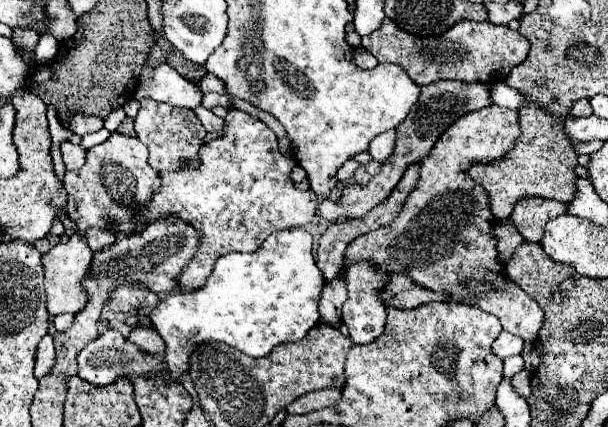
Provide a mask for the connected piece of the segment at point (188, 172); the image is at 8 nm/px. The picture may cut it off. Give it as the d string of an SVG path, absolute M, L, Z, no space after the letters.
M230 109L226 115L226 129L222 137L204 143L202 149L198 151L198 157L200 157L200 165L196 167L188 163L174 173L160 173L162 185L152 193L150 201L142 207L142 215L134 219L136 233L142 233L150 223L158 219L174 217L192 225L202 235L198 243L198 251L194 253L194 257L188 261L188 265L182 269L178 277L178 283L188 289L200 289L206 283L208 273L214 269L214 263L218 257L232 251L256 251L270 233L280 229L290 229L290 227L302 227L310 223L318 207L318 201L312 189L306 189L306 191L296 189L294 183L290 181L290 171L296 165L296 161L290 155L280 153L278 141L272 129L268 129L260 119L250 117L244 111Z

